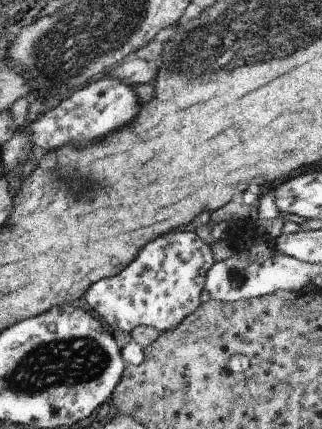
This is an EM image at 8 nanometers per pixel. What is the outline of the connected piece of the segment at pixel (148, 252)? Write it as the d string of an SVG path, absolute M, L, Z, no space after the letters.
M189 230L170 232L145 244L137 252L137 256L115 276L109 276L91 284L84 292L83 298L87 306L91 308L91 312L97 318L101 318L103 324L107 324L114 332L121 330L130 333L137 325L155 328L159 333L173 330L185 316L197 310L205 274L213 263L210 245L199 239L194 232L189 232Z

